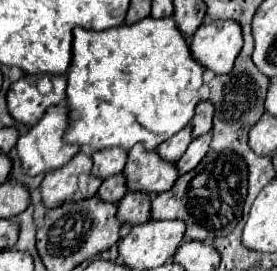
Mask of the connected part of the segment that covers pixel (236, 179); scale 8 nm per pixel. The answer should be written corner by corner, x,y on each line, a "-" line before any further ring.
210,149
208,155
192,171
180,175
174,189
164,191
154,197
152,219
182,219
186,223
186,239
214,243
214,239
218,235
224,237
224,235
232,233
232,229
238,225
238,221
242,217
242,205
244,205
246,193
248,193
248,165
246,165
244,157
240,157
238,153
234,153
230,149
224,149
224,151

